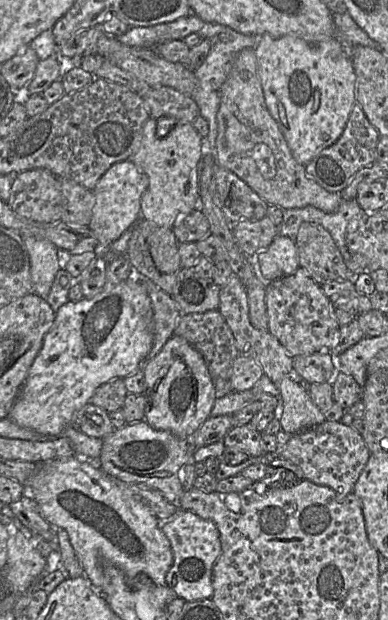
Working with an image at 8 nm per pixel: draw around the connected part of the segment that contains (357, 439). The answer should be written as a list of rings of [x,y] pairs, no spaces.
[[[324,421],[314,427],[291,435],[285,449],[279,457],[295,464],[303,473],[303,478],[315,484],[328,486],[340,493],[353,492],[356,481],[364,469],[370,452],[362,435],[351,425],[344,425],[340,421]]]

